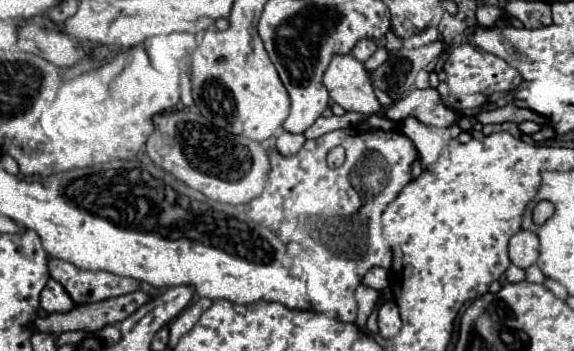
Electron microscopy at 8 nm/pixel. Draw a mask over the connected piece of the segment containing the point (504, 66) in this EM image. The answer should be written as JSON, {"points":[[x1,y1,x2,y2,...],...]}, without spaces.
{"points":[[459,44,457,48,453,48,453,52,449,52,445,66,443,66,445,74,447,74,447,84,453,92,457,94,493,94,493,92,511,92,515,90,523,80,519,76,519,72,515,72,505,60,499,60,499,56,491,56,491,52,479,52,479,48,471,48,471,44]]}

